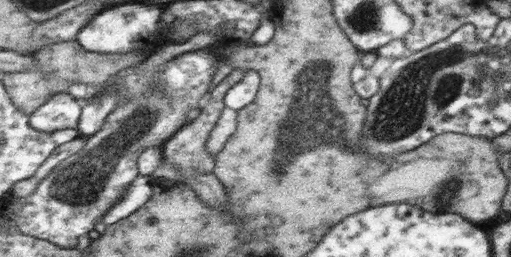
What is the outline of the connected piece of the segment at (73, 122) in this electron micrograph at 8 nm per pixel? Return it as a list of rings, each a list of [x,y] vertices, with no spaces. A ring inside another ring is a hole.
[[[70,92],[53,96],[32,115],[34,128],[48,133],[79,129],[84,103]]]

